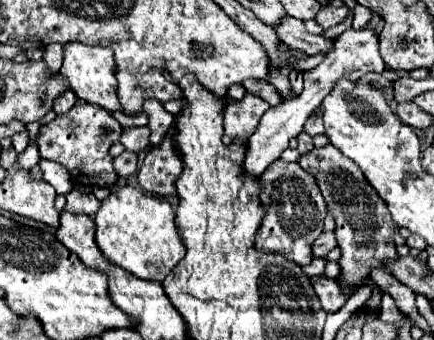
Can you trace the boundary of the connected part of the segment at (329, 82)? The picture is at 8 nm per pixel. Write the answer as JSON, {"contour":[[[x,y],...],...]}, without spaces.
{"contour":[[[346,29],[340,37],[334,39],[334,47],[332,47],[332,51],[328,51],[326,59],[316,69],[304,71],[304,91],[298,97],[288,99],[284,105],[270,107],[262,115],[256,133],[248,139],[246,155],[244,155],[244,161],[242,161],[242,175],[256,179],[266,171],[266,167],[270,163],[280,159],[282,151],[288,147],[288,141],[302,131],[306,119],[322,103],[324,95],[328,95],[328,91],[332,91],[332,87],[336,85],[336,79],[358,81],[368,71],[382,73],[384,69],[386,69],[386,65],[384,65],[380,53],[378,53],[378,33],[368,31],[368,29],[362,29],[362,31]]]}

